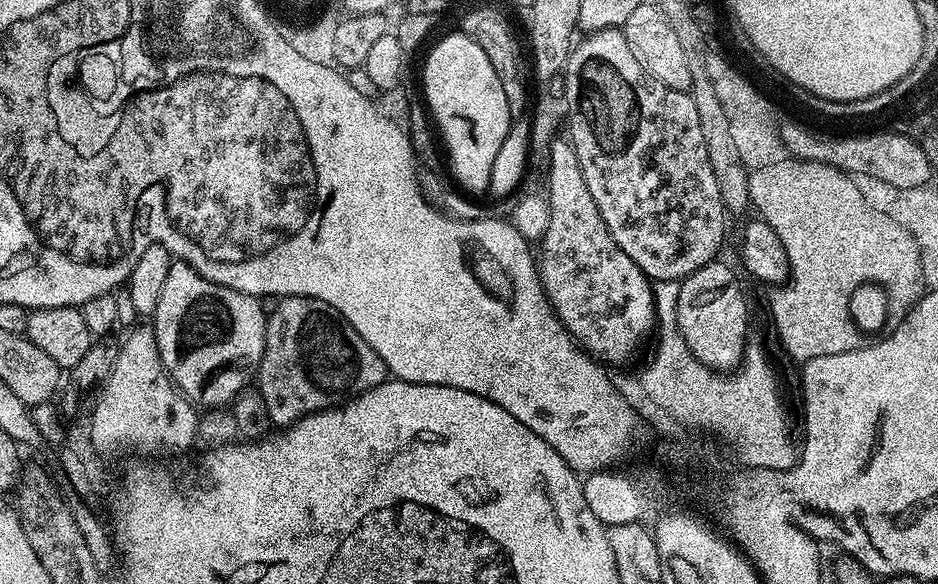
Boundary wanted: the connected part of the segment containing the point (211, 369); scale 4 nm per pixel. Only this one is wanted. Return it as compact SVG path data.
M173 259L170 270L166 274L166 282L162 282L162 294L158 294L158 306L154 313L154 331L158 354L162 358L162 366L173 384L193 405L205 404L208 408L220 408L231 405L233 401L253 383L257 375L266 338L266 308L254 296L248 296L233 288L215 284L200 276L188 265L187 260Z

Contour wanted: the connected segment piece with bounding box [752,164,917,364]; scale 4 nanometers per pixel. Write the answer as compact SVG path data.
M772 166L754 176L752 194L756 200L754 210L778 235L787 254L788 279L769 291L768 310L774 330L792 359L803 364L810 358L848 353L861 347L862 342L848 320L848 298L840 302L838 294L836 304L838 270L842 270L846 282L852 280L854 284L864 278L858 270L880 270L876 278L890 284L894 298L898 292L898 300L890 300L892 314L888 326L896 322L915 292L916 272L908 272L908 268L917 268L916 252L886 216L863 206L856 188L838 176L835 168Z

